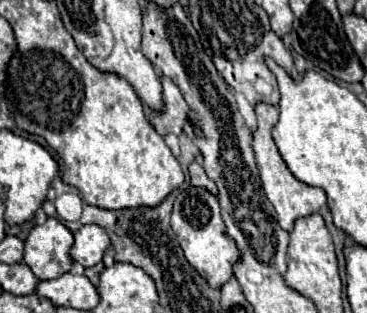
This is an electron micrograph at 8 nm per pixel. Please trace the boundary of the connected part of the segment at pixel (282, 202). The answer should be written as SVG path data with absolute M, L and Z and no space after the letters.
M258 103L256 105L256 117L258 117L258 129L254 131L252 145L254 145L254 153L256 153L256 165L260 171L260 179L262 179L262 189L278 213L278 225L290 233L298 219L308 217L312 213L318 213L326 205L326 193L318 187L310 187L310 185L296 181L292 177L292 173L288 171L288 167L284 165L284 159L280 157L276 143L272 139L272 129L278 121L278 109L274 105Z

